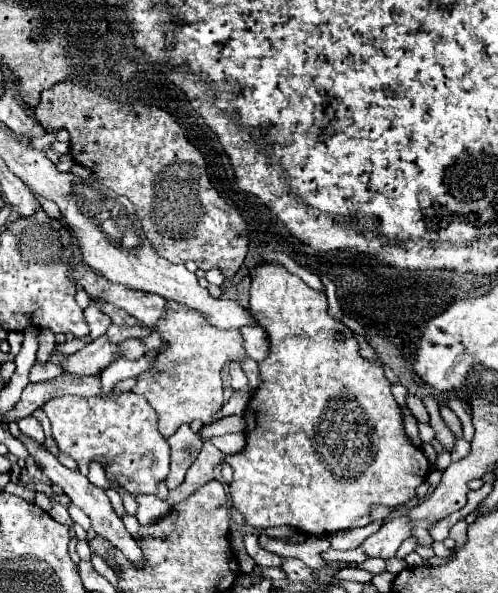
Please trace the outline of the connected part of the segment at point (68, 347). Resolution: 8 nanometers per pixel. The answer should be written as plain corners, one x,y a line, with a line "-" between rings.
75,338
75,340
67,340
65,344
57,344
57,352
65,352
65,354
73,354
77,350
81,350
83,346
87,346
89,342
85,338

